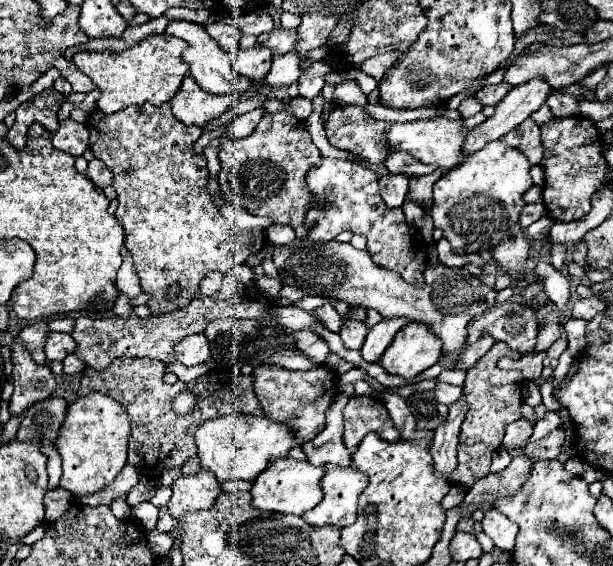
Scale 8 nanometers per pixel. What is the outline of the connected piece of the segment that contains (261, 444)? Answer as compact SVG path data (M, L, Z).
M228 414L214 420L206 420L194 434L198 446L200 468L216 474L220 482L226 480L248 480L254 482L256 476L268 468L272 460L286 458L294 440L286 424L272 422L268 416L246 416Z

